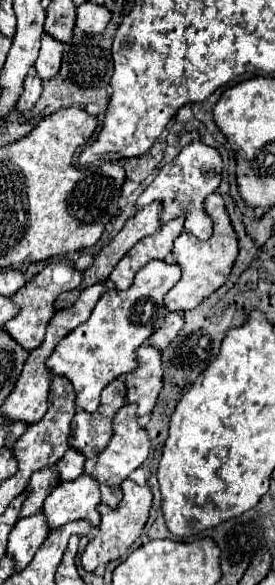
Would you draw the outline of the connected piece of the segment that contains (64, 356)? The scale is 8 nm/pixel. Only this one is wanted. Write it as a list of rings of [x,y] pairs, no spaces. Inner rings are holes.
[[[152,260],[146,264],[146,268],[140,268],[134,276],[134,282],[128,290],[116,290],[110,288],[102,294],[102,298],[96,302],[92,316],[74,328],[66,338],[60,340],[52,356],[46,360],[46,370],[50,376],[64,376],[72,382],[76,392],[76,406],[84,412],[96,412],[100,404],[100,392],[118,376],[130,372],[134,368],[134,352],[138,346],[142,346],[154,328],[162,322],[166,316],[166,308],[162,308],[166,292],[174,286],[174,280],[178,280],[180,268],[176,264],[168,264],[162,260]],[[154,302],[154,314],[146,322],[144,304]]]

